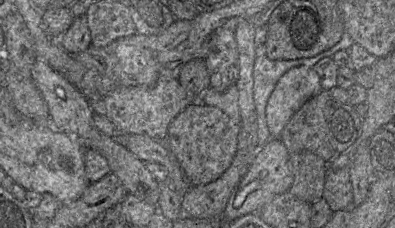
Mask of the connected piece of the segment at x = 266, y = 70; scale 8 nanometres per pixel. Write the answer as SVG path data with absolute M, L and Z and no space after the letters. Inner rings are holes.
M344 32L341 40L336 45L310 58L270 60L265 53L258 53L253 67L253 100L256 109L259 146L264 146L271 139L266 122L266 105L279 78L292 67L313 67L319 60L332 57L340 50L348 50L353 44L354 42L350 35Z

